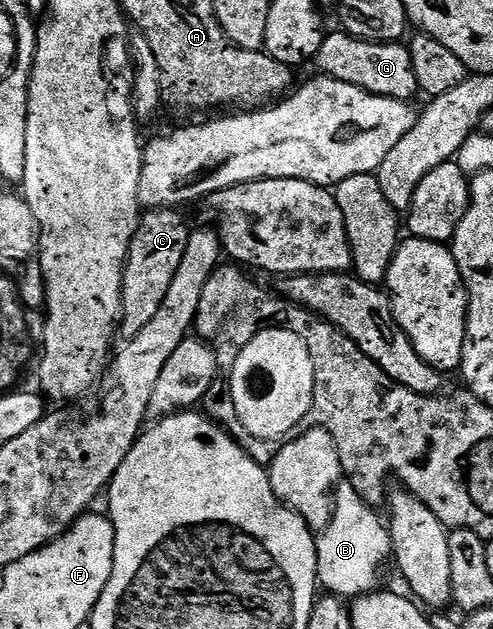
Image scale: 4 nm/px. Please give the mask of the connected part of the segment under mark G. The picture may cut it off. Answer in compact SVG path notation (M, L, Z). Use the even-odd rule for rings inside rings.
M336 29L336 32L325 34L320 51L314 60L315 66L320 66L319 70L325 75L334 77L338 81L346 81L350 85L358 85L363 91L370 92L371 95L381 95L391 99L403 99L405 101L415 100L420 86L414 77L414 61L410 57L407 46L403 42L399 43L371 43L362 41L358 37L348 34L343 29Z

